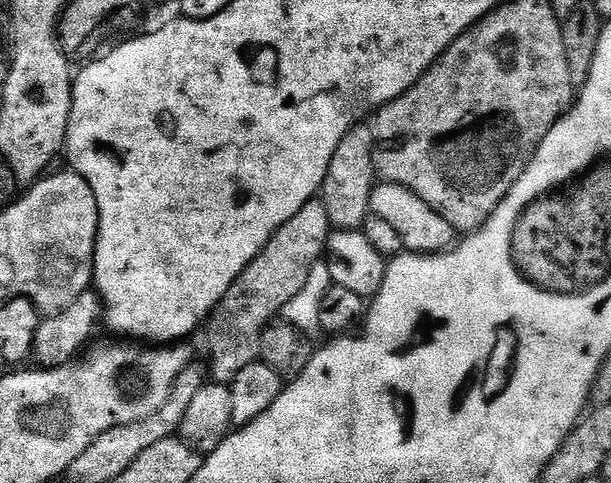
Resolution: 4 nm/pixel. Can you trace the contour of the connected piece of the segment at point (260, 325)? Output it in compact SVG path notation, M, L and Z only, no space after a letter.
M314 197L295 213L267 241L261 252L239 273L239 277L223 293L219 305L207 320L209 327L209 363L207 371L218 383L232 384L233 378L246 365L258 362L261 354L261 334L267 324L284 312L287 301L307 285L311 269L324 256L331 228L327 209Z

